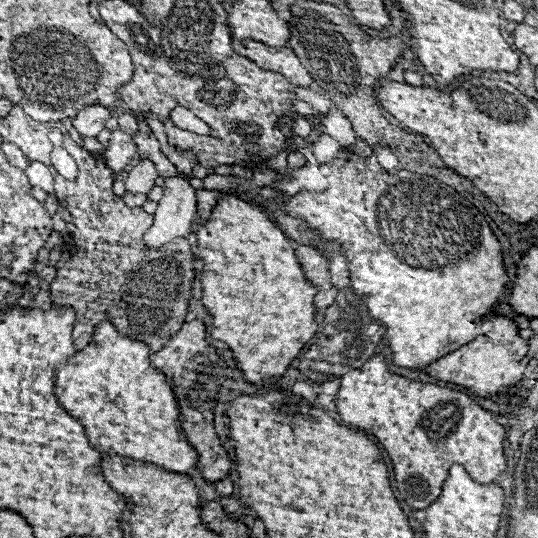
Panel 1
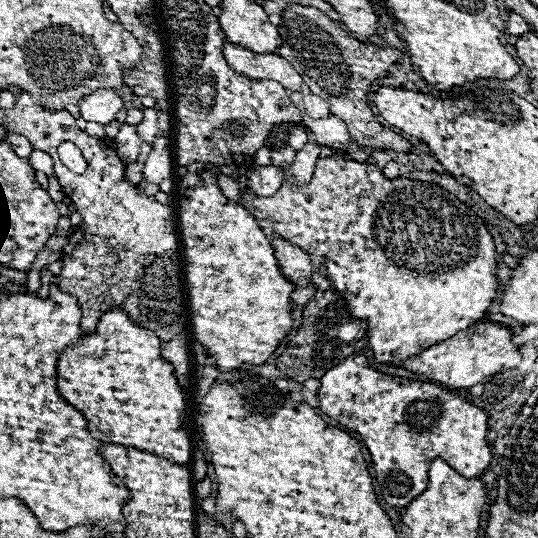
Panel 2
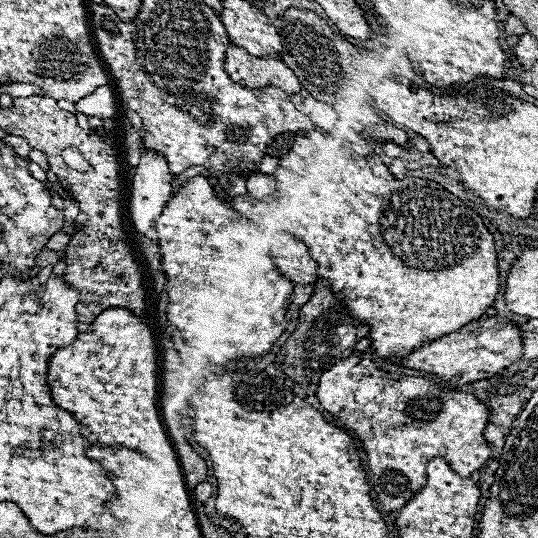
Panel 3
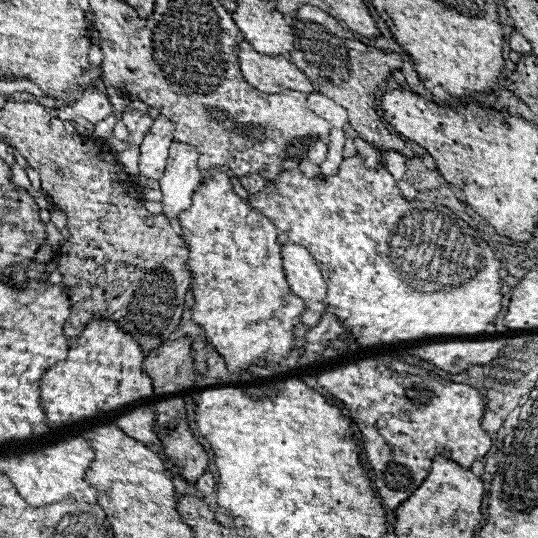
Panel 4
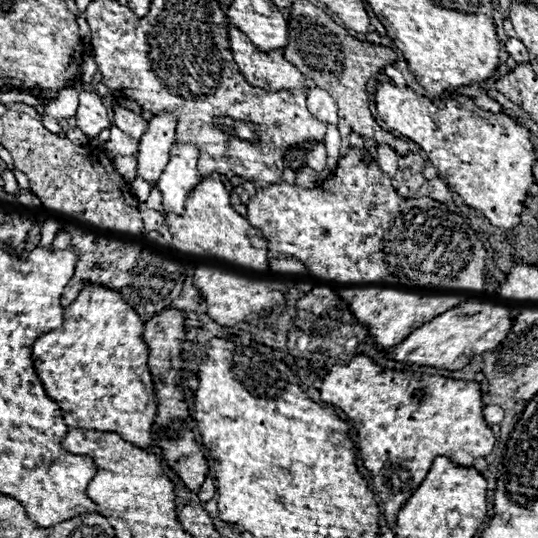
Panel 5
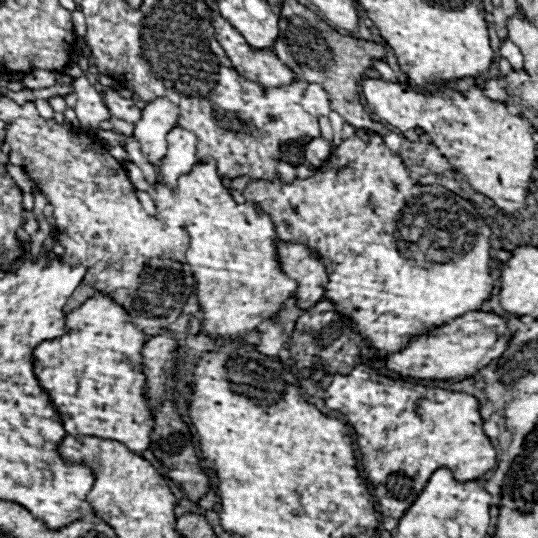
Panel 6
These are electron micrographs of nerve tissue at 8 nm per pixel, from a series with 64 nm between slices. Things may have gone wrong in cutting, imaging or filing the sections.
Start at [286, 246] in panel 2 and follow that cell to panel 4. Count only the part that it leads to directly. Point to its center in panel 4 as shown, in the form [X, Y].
[304, 278]

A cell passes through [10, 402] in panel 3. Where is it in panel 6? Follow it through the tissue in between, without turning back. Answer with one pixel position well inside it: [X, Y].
[10, 431]

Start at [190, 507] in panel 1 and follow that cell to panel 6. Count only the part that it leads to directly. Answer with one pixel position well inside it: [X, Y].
[128, 493]

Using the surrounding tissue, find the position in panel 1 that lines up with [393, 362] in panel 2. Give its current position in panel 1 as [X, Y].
[409, 367]

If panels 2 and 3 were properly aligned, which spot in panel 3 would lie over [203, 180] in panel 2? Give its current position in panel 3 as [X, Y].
[197, 187]

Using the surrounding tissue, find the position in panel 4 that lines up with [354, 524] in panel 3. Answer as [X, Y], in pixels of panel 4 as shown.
[361, 517]

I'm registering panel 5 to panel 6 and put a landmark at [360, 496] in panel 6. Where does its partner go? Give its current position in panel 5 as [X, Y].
[353, 494]

